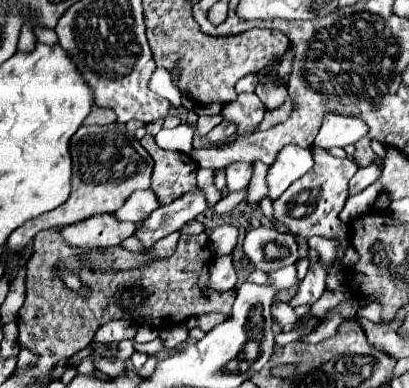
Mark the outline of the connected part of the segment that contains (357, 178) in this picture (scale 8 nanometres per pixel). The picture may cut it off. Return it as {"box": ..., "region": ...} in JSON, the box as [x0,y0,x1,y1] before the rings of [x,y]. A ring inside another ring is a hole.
{"box":[349,165,381,197],"region":[[[371,165],[371,167],[359,169],[359,171],[351,177],[351,181],[349,181],[349,197],[361,193],[365,187],[369,187],[373,181],[377,181],[379,173],[381,173],[381,171],[379,171],[377,165]]]}

